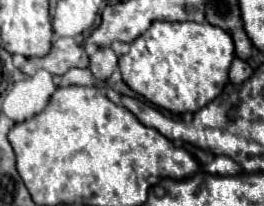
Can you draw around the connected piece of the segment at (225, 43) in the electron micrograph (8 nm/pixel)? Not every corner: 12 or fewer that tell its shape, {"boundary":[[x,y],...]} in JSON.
{"boundary":[[153,23],[119,57],[123,81],[171,113],[225,87],[233,39]]}

